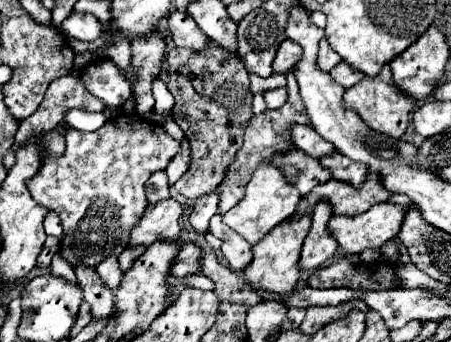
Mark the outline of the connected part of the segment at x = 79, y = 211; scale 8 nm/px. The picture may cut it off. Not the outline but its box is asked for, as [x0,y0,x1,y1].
[26,115,180,267]

